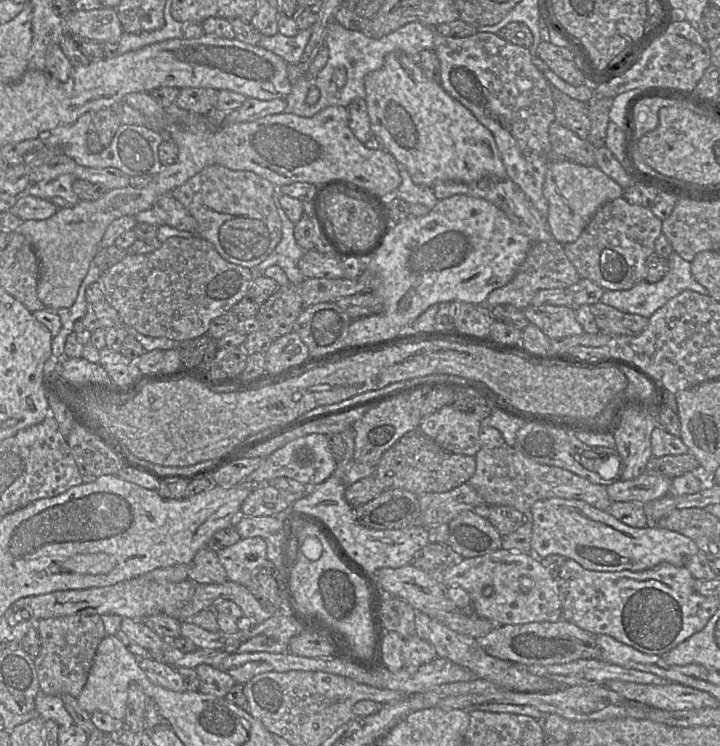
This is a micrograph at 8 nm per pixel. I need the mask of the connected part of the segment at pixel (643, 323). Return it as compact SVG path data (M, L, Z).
M602 302L591 304L590 310L599 330L607 334L636 336L648 325L649 318L624 313Z

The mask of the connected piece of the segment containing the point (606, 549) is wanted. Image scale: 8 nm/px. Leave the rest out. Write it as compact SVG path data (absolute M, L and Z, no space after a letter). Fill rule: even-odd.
M549 498L537 501L531 507L529 519L532 522L531 553L536 558L540 560L558 554L576 561L587 570L643 571L661 563L682 567L690 556L700 551L692 539L678 532L661 525L631 527L608 512L577 499Z

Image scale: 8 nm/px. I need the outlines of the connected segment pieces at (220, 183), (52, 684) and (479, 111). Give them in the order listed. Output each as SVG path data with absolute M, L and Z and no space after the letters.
M214 164L175 188L170 195L182 203L196 219L199 237L212 243L226 261L251 269L263 262L281 240L282 222L273 200L273 193L279 188L252 171L235 171Z
M71 615L42 619L36 622L41 642L39 655L34 658L40 690L47 695L69 694L78 698L83 690L98 645L106 636L100 615Z
M437 31L434 33L434 48L436 54L440 61L440 70L441 70L441 85L444 90L450 94L454 99L458 100L462 105L469 109L477 120L488 128L494 136L495 142L497 144L501 159L505 166L507 176L515 184L517 184L522 191L527 195L529 200L535 206L535 208L540 212L542 216L547 218L548 215L548 202L543 195L543 185L545 181L545 175L548 169L549 164L553 159L557 159L554 156L552 146L549 140L549 127L555 121L554 114L554 102L551 92L551 84L544 76L543 72L539 71L532 64L532 55L528 48L524 48L505 39L502 39L495 33L489 32L476 32L473 35L465 37L449 37L439 34Z

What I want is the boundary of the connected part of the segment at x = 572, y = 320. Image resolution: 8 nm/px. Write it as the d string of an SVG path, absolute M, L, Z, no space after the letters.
M530 304L523 311L529 322L537 326L549 339L584 333L582 325L576 320L574 307Z

